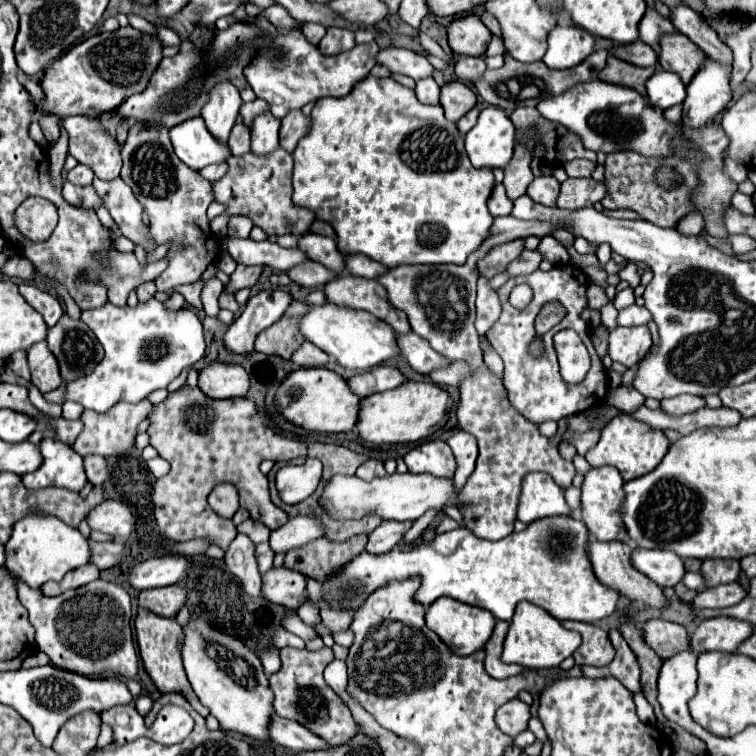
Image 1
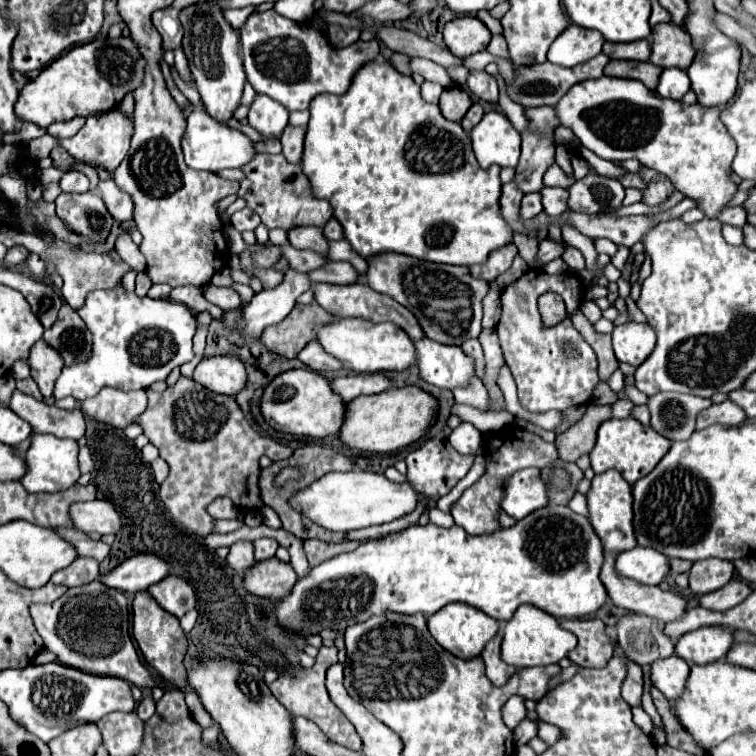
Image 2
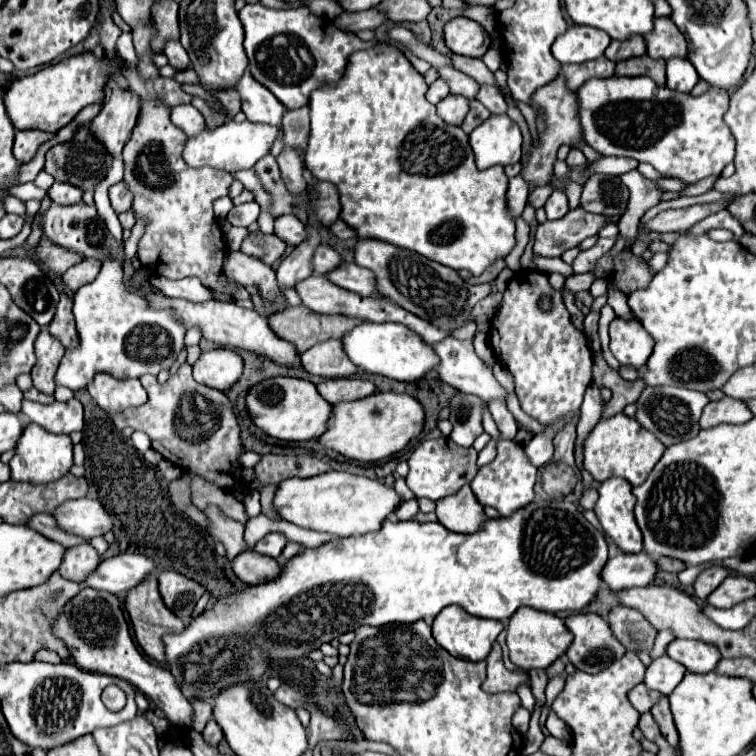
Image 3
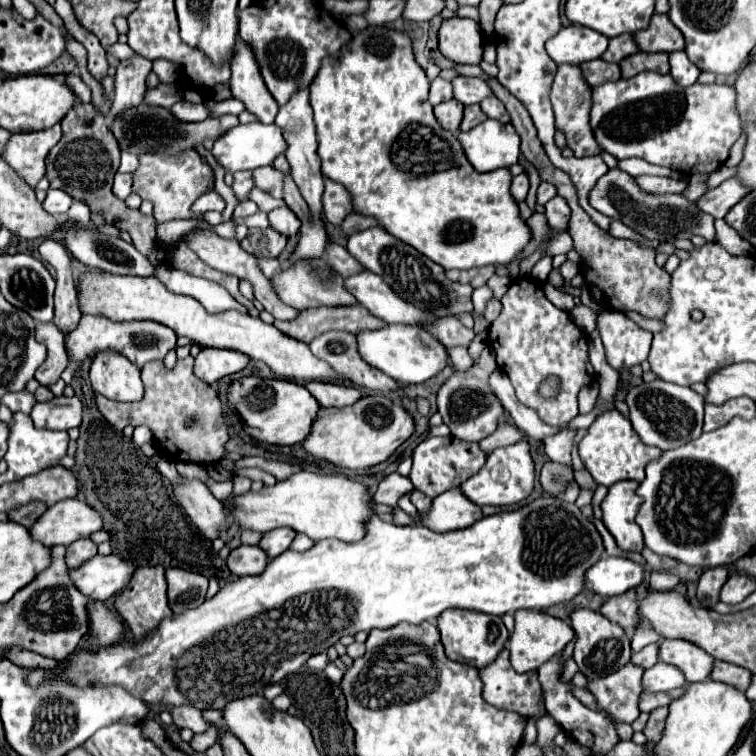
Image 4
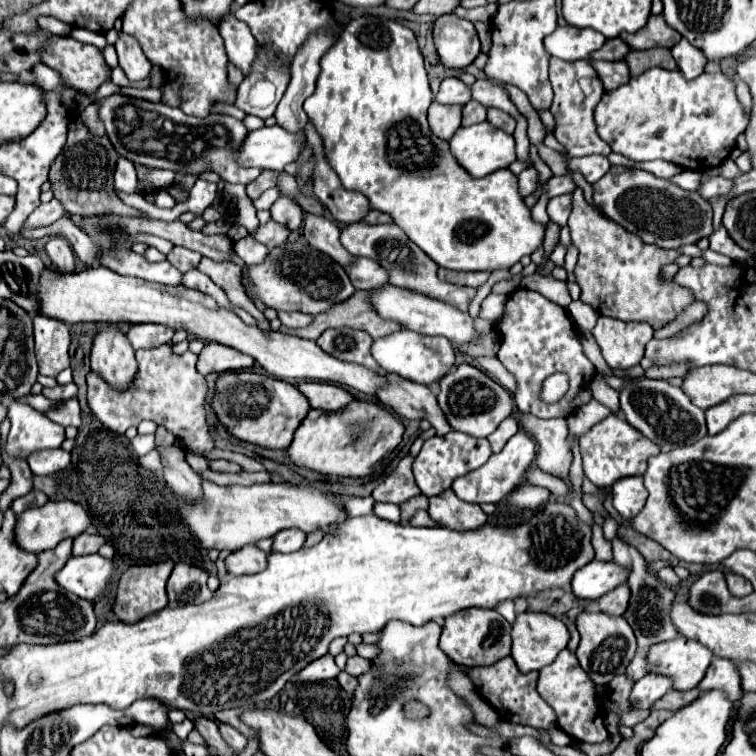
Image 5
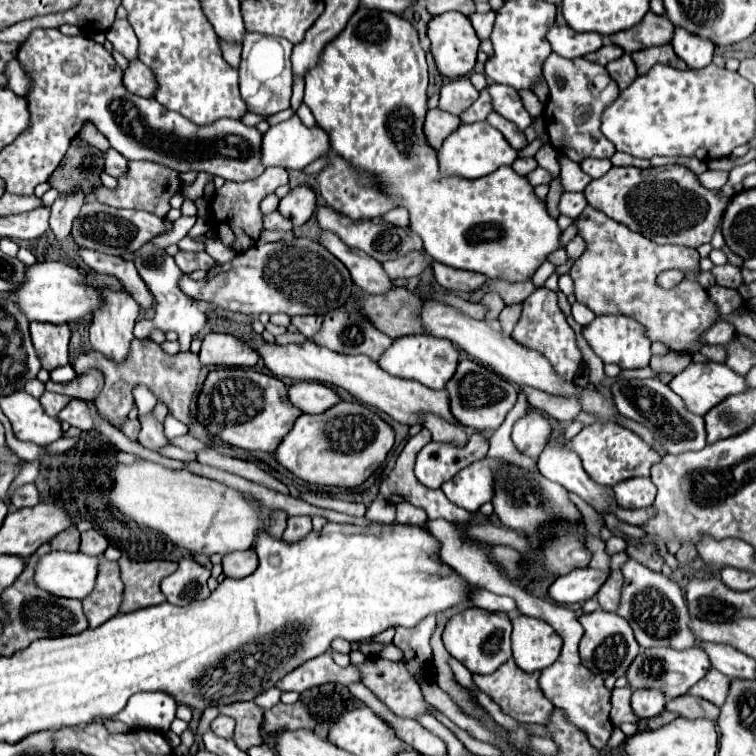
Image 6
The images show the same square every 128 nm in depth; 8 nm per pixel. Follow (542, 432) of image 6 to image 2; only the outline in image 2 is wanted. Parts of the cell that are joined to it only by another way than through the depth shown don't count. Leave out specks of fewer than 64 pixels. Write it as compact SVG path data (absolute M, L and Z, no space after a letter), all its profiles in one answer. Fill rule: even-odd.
M476 378L472 382L472 386L468 386L468 388L454 390L454 398L456 398L458 404L468 404L468 406L474 406L474 408L478 408L482 412L488 410L488 392L486 392L480 378ZM524 468L514 472L508 478L508 484L504 484L504 500L500 500L500 508L514 520L520 520L548 504L546 490L540 470Z

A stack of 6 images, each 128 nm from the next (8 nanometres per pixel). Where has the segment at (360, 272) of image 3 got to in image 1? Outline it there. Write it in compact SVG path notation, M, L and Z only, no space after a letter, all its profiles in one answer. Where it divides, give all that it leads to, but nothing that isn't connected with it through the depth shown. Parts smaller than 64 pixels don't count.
M308 260L308 262L304 262L304 264L298 264L296 268L292 268L292 272L288 270L288 276L290 276L296 284L300 284L300 286L304 286L304 288L322 286L322 284L334 280L334 276L332 276L332 272L328 272L328 268L324 268L322 264L312 262L312 260Z

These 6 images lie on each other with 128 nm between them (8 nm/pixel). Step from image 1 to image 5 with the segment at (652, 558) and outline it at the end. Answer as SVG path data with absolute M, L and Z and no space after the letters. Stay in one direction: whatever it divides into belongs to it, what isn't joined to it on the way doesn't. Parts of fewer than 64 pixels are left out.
M592 560L584 568L580 568L572 580L570 588L576 598L582 600L598 600L618 584L624 584L628 578L628 570L618 566L616 562L598 562Z

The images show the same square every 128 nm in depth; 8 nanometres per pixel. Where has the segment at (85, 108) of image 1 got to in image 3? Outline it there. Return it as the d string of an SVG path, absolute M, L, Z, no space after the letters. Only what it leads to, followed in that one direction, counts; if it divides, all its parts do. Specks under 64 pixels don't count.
M92 52L72 56L56 66L42 68L36 74L12 80L4 92L6 114L16 130L38 128L46 132L58 132L62 126L70 124L74 116L94 102L104 100L104 88L112 72L120 72L120 58L98 58Z

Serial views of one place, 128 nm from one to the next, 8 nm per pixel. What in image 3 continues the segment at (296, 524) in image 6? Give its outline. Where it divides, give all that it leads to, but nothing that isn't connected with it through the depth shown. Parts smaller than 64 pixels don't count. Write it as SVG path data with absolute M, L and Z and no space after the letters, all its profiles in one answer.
M272 532L272 534L264 536L264 538L254 546L254 550L256 550L258 554L266 554L266 556L278 558L280 552L282 552L282 548L286 546L286 542L288 542L288 540L286 540L284 534L280 534L280 532Z

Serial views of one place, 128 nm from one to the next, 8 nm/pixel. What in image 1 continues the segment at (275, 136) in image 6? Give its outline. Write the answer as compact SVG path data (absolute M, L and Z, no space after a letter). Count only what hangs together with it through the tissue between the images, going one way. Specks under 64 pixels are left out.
M202 116L186 120L184 124L176 124L176 128L170 130L170 138L178 158L192 170L226 162L228 156L232 156L230 146L218 142L208 132Z

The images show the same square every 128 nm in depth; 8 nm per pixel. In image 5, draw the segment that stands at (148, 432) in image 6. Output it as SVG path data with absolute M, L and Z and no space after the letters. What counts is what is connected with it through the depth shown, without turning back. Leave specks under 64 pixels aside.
M180 446L158 448L162 458L162 474L168 488L188 502L196 502L202 496L202 478L184 460L184 450Z

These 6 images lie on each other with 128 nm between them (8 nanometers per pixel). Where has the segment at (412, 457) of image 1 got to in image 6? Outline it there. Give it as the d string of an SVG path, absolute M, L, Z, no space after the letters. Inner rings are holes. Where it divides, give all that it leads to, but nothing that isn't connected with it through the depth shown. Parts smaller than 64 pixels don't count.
M481 433L471 435L462 448L452 446L452 444L430 442L418 454L416 478L428 488L440 488L444 482L454 478L462 468L472 464L472 460L475 458L477 458L476 460L482 460L486 454L488 454L488 440ZM470 441L480 441L480 444L477 445L479 450L477 450L476 445L471 447L473 449L471 450L471 456L468 452ZM478 452L482 454L478 456Z

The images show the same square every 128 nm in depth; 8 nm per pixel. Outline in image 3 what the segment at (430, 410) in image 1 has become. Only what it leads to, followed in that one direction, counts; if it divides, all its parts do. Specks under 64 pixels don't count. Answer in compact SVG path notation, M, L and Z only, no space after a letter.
M374 392L372 396L360 400L334 404L328 428L318 438L318 442L324 448L330 448L336 454L344 456L346 460L378 462L400 452L414 436L420 434L422 424L424 410L416 398L396 392Z

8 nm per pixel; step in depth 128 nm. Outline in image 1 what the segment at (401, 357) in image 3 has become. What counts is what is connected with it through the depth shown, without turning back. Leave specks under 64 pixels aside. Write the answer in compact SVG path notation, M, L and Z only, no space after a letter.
M334 304L310 306L308 316L304 316L300 322L300 332L304 334L306 340L322 348L326 354L332 354L340 366L356 372L364 372L400 354L394 328L386 322L380 322L376 316L364 310L338 308Z

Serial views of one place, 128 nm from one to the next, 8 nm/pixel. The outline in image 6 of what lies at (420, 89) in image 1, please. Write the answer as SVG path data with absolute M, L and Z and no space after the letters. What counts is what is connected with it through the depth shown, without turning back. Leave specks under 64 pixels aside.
M468 76L450 80L440 90L440 108L458 116L460 112L464 112L476 102L476 96L478 96L478 90L472 86Z

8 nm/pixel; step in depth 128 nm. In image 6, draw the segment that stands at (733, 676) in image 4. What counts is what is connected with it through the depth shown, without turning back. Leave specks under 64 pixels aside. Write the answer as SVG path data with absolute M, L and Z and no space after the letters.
M710 668L708 674L688 690L688 694L704 698L704 700L708 700L708 702L712 702L716 706L722 706L726 696L728 696L728 686L730 686L730 678L720 674L714 668Z

